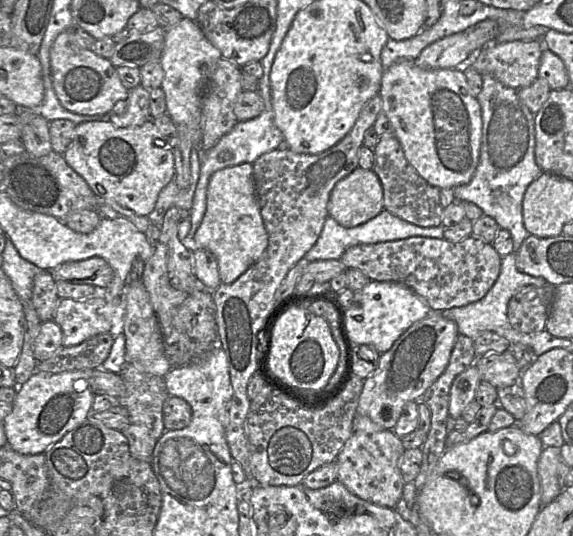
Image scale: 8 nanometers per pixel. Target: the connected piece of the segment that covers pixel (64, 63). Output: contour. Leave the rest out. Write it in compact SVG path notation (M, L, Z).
M72 29L60 33L51 46L50 66L54 91L61 105L68 111L80 115L107 115L110 114L118 101L128 98L129 90L123 86L116 68L108 59L102 58L91 50L81 47L77 43Z

